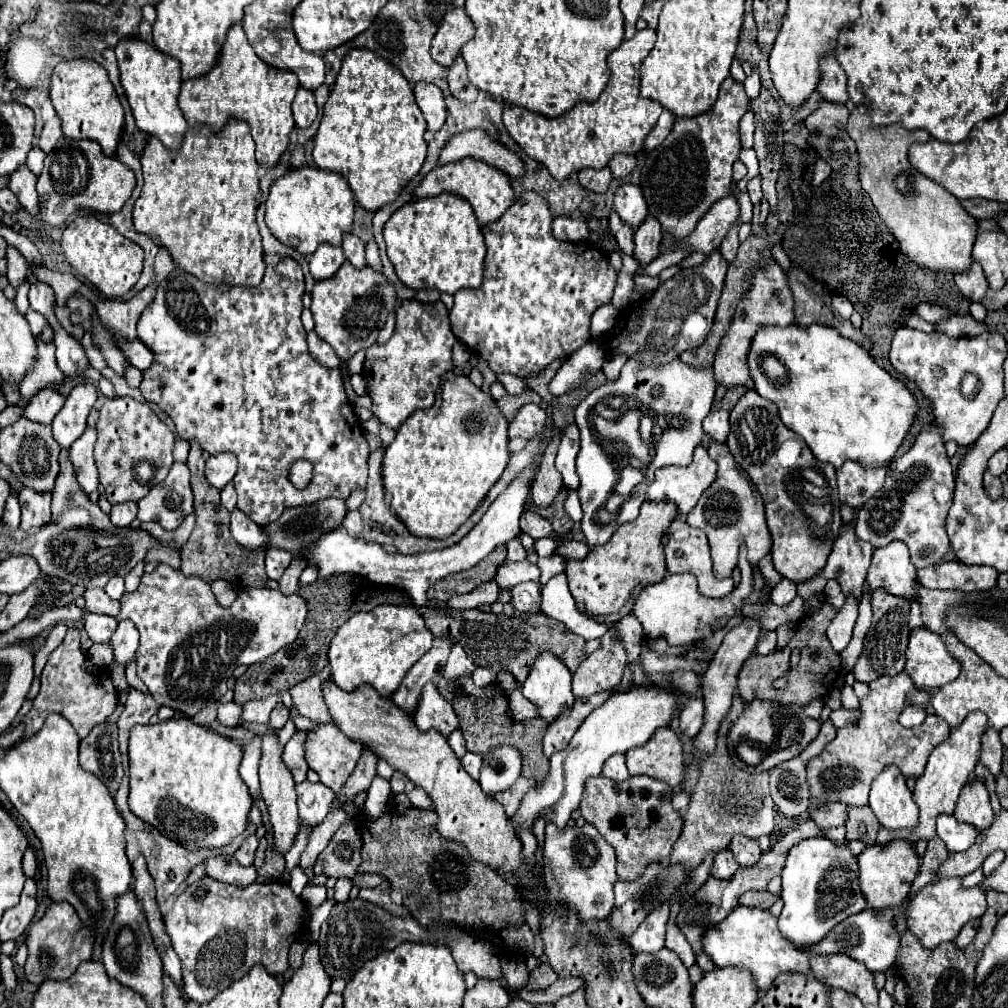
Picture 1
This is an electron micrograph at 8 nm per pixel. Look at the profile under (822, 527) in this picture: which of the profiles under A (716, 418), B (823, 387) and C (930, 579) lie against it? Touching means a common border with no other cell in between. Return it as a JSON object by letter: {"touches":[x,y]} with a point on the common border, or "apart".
{"A":{"touches":[729,427]},"B":{"touches":[777,411]},"C":"apart"}

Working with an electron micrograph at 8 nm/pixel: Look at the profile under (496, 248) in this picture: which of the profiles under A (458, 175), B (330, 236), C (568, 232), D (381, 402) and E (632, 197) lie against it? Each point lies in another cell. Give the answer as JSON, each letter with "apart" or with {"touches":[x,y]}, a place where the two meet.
{"A":{"touches":[499,216]},"B":"apart","C":{"touches":[560,239]},"D":{"touches":[450,326]},"E":"apart"}

